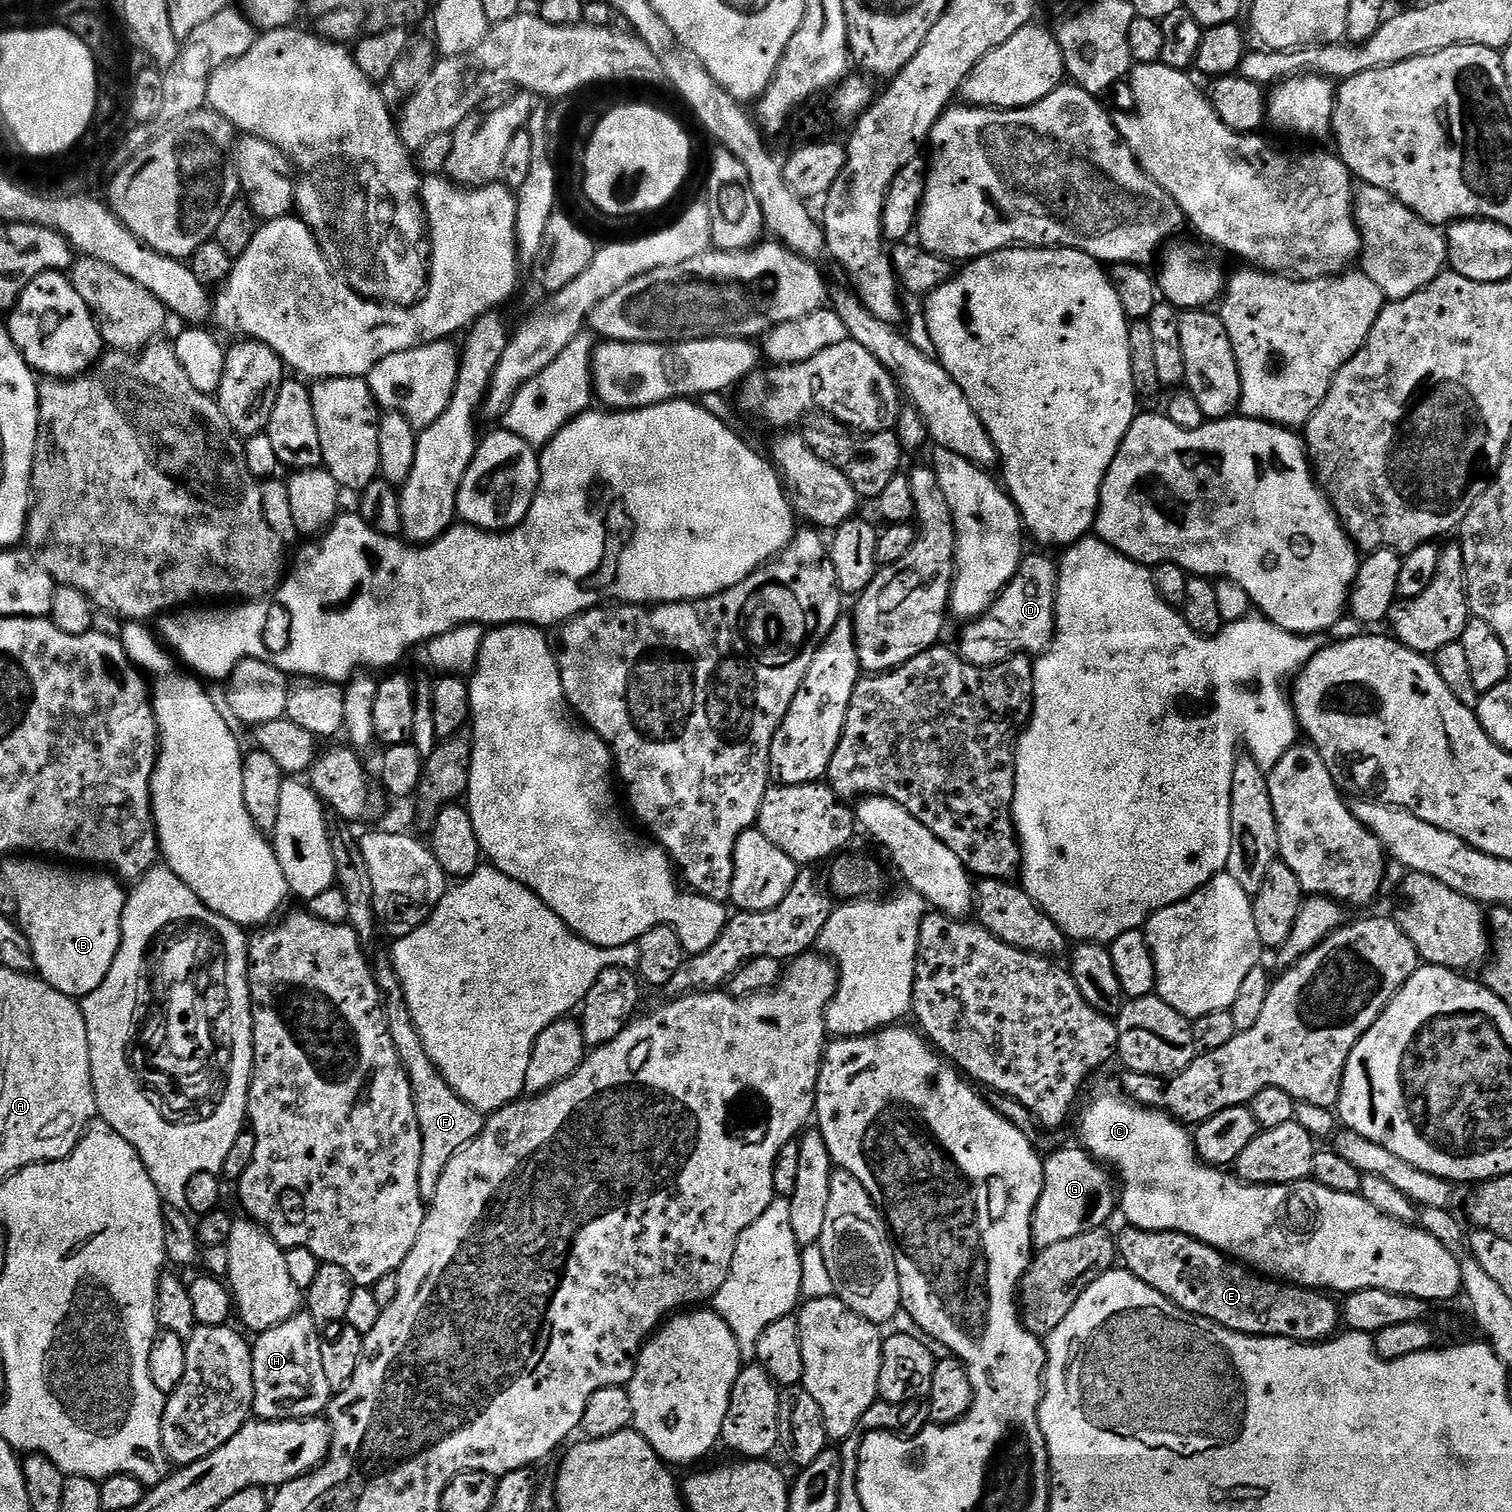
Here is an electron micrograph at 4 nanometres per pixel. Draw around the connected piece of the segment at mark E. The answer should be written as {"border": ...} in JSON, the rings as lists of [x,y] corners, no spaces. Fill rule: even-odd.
{"border":[[[1131,1226],[1125,1227],[1124,1233],[1119,1233],[1118,1236],[1118,1256],[1122,1261],[1123,1267],[1136,1275],[1139,1280],[1146,1282],[1146,1286],[1156,1288],[1167,1298],[1170,1302],[1174,1302],[1182,1310],[1192,1312],[1196,1316],[1202,1318],[1210,1318],[1214,1322],[1218,1322],[1222,1326],[1226,1326],[1235,1332],[1241,1332],[1247,1336],[1277,1336],[1278,1338],[1286,1338],[1287,1340],[1298,1340],[1301,1344],[1315,1344],[1323,1342],[1329,1338],[1337,1335],[1338,1329],[1342,1324],[1342,1308],[1339,1303],[1336,1304],[1331,1295],[1325,1294],[1320,1290],[1313,1290],[1311,1288],[1298,1288],[1295,1284],[1285,1284],[1275,1278],[1269,1278],[1257,1274],[1253,1269],[1239,1263],[1233,1262],[1229,1257],[1225,1256],[1223,1252],[1219,1252],[1216,1248],[1212,1248],[1209,1244],[1198,1242],[1194,1238],[1190,1238],[1181,1232],[1151,1232],[1150,1230],[1142,1230],[1141,1228],[1133,1228]]]}

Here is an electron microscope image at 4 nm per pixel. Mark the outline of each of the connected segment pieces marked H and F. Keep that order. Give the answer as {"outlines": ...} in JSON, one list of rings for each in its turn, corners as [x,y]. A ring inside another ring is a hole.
{"outlines":[[[[306,1310],[259,1333],[252,1344],[254,1402],[257,1420],[310,1420],[327,1409],[334,1395],[322,1367],[322,1333]]],[[[387,955],[374,960],[374,975],[384,1001],[384,1017],[388,1023],[388,1033],[390,1038],[394,1038],[394,1046],[398,1050],[400,1061],[412,1087],[418,1126],[422,1130],[422,1166],[418,1170],[418,1186],[424,1201],[430,1202],[438,1186],[438,1178],[442,1178],[442,1170],[446,1170],[454,1154],[458,1154],[470,1141],[478,1138],[478,1134],[484,1128],[485,1117],[475,1112],[465,1100],[458,1098],[458,1094],[442,1078],[434,1062],[426,1054],[426,1046],[414,1026],[412,1015],[406,1006],[404,992],[400,989],[400,980]]]]}

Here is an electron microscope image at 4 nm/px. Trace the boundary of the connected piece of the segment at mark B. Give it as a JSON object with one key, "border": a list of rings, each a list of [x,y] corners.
{"border":[[[8,858],[3,861],[2,867],[5,870],[6,880],[10,884],[18,902],[15,919],[20,925],[21,932],[26,934],[26,938],[30,942],[32,953],[34,954],[34,962],[36,963],[36,972],[40,978],[50,986],[54,986],[54,990],[73,998],[83,998],[90,995],[94,990],[98,990],[98,986],[102,986],[106,974],[109,973],[110,966],[114,966],[114,956],[118,953],[119,938],[122,932],[122,910],[126,899],[125,885],[115,875],[109,874],[107,871],[76,870],[80,872],[71,872],[68,869],[71,867],[61,866],[59,863],[49,862],[44,858]]]}

